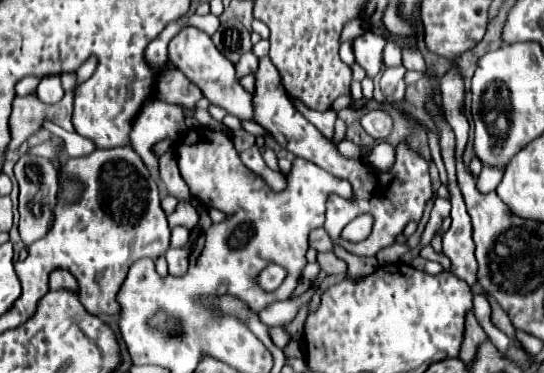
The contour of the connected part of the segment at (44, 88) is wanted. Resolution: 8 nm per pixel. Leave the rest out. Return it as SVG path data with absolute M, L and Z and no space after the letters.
M50 75L44 77L37 87L37 93L33 93L33 95L38 95L38 98L47 104L59 102L64 96L64 90L59 76Z

